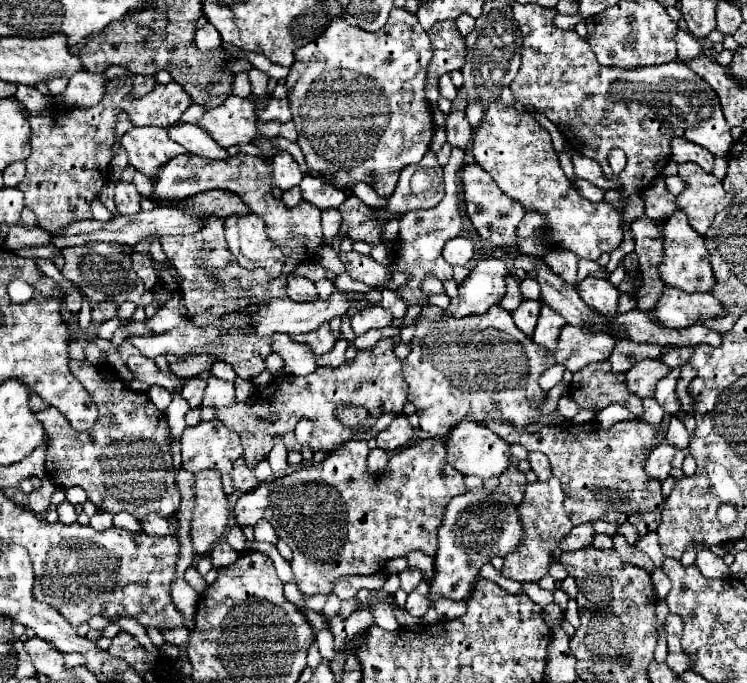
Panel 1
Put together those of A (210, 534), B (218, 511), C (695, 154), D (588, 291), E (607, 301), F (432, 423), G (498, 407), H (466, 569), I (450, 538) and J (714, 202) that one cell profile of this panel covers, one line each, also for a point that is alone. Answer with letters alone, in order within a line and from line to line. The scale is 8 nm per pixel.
A B
C
D E
F G
H I
J

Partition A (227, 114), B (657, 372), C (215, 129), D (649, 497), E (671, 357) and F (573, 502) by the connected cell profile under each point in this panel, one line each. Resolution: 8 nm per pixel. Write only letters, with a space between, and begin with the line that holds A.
A C
B
D F
E

